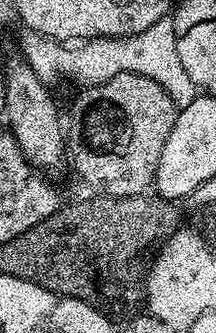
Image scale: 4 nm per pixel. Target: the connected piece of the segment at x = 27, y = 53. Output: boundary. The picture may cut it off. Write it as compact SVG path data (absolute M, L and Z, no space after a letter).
M171 17L150 24L146 32L131 34L125 38L86 38L69 44L61 40L58 50L40 50L40 48L18 48L19 53L34 68L34 72L45 84L52 84L55 78L73 78L84 82L85 87L97 86L119 74L137 74L150 76L174 100L177 108L190 104L198 96L198 87L186 72L178 56L177 37L174 32L174 21Z

